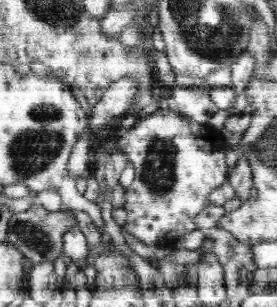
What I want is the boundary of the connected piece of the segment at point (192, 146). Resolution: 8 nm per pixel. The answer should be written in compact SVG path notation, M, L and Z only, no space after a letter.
M169 108L158 109L148 115L142 114L127 133L114 143L114 149L126 152L135 169L134 180L125 189L124 207L127 211L127 220L124 227L128 233L146 245L162 245L174 249L175 243L182 235L197 229L196 215L211 204L208 200L210 191L227 181L229 170L225 162L227 148L221 137L221 131L214 130L208 123L184 122L178 112Z

